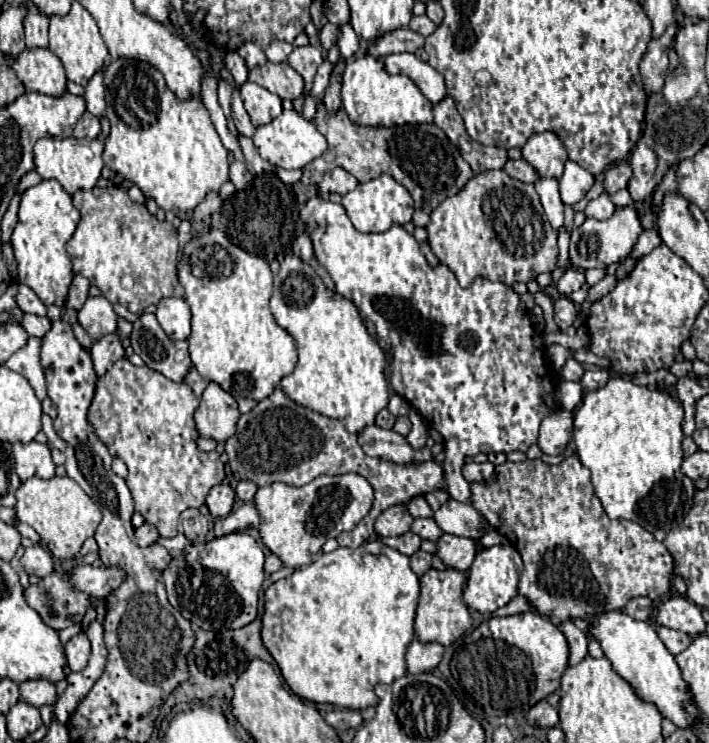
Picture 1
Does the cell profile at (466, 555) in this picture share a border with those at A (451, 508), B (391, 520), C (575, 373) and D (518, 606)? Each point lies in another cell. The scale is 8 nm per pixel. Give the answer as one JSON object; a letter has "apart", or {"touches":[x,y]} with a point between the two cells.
{"A":{"touches":[461,536]},"B":"apart","C":"apart","D":"apart"}

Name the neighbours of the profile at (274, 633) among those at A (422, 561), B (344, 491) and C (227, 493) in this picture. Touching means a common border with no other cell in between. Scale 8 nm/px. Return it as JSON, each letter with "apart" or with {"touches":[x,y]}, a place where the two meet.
{"A":{"touches":[411,567]},"B":{"touches":[305,565]},"C":"apart"}

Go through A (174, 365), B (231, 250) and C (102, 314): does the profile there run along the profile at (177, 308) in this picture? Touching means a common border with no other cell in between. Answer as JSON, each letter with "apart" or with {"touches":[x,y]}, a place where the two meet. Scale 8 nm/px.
{"A":{"touches":[165,332]},"B":{"touches":[191,316]},"C":"apart"}

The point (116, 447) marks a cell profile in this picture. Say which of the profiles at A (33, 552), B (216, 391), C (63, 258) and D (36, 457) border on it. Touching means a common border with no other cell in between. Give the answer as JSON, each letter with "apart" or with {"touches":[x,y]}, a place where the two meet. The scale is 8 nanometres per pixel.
{"A":"apart","B":{"touches":[194,420]},"C":"apart","D":"apart"}

